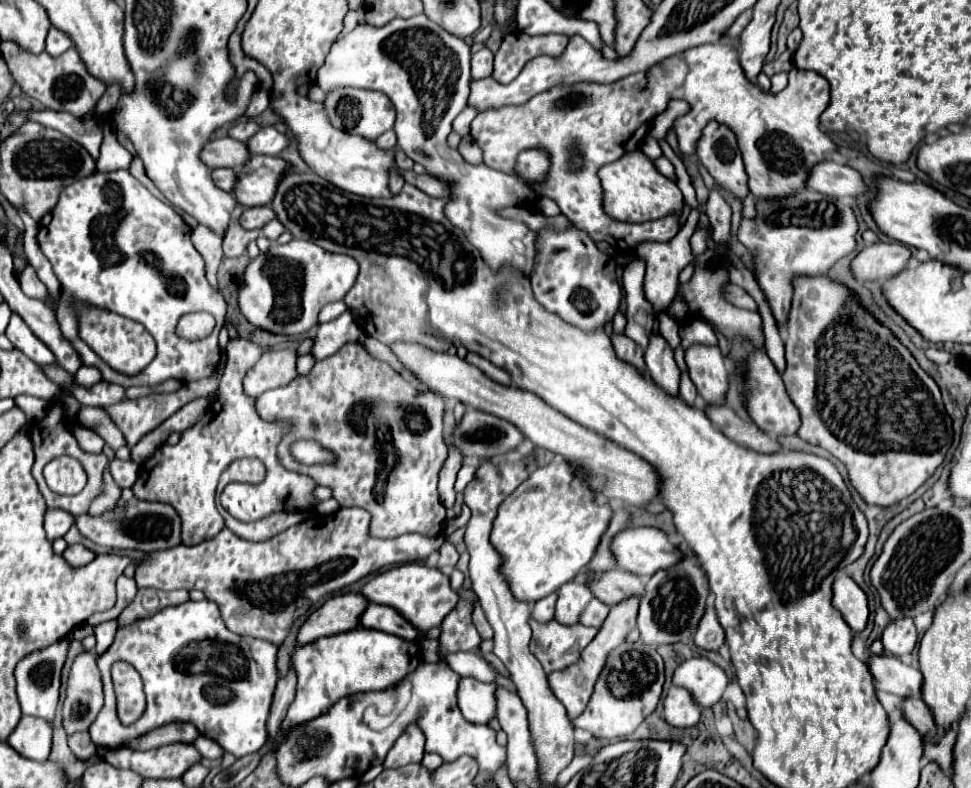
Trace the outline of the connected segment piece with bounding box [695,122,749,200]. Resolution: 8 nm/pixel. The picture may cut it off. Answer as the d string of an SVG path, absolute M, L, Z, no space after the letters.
M709 122L703 128L701 138L697 140L695 154L715 178L717 186L727 190L735 198L745 200L745 196L749 194L747 174L741 152L737 148L737 138L727 126Z

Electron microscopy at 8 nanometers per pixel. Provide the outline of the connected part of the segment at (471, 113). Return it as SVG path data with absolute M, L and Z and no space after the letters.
M465 106L465 110L453 120L453 130L455 130L459 136L469 134L469 126L471 126L471 122L473 122L475 116L477 116L477 108Z

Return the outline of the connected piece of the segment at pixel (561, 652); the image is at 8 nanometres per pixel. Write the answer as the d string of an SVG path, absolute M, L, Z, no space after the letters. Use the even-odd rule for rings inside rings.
M529 618L529 626L533 630L531 636L531 652L541 662L547 674L555 670L563 670L579 660L581 650L595 638L597 628L587 628L583 624L565 626L557 620L549 620L545 624Z

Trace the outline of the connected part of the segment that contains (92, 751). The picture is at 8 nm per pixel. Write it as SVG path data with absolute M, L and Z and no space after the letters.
M79 732L77 736L68 738L68 745L69 748L71 748L71 752L73 752L79 760L83 760L83 762L87 762L89 758L97 756L97 746L91 742L91 738L89 738L87 732Z

